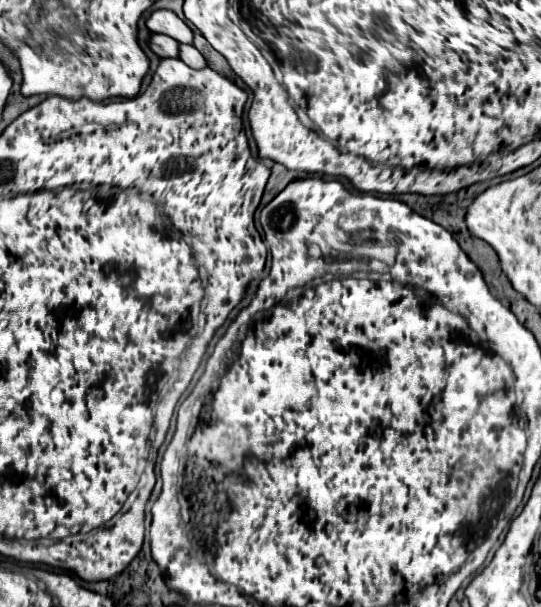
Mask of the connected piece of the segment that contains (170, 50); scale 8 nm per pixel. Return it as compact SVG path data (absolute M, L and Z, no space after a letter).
M152 34L148 42L148 48L160 58L176 58L176 46L178 42L164 34Z

